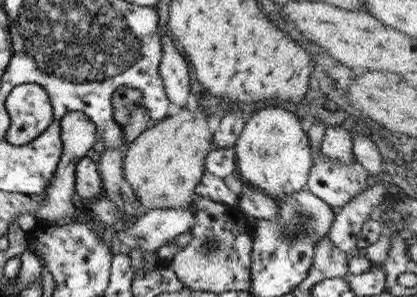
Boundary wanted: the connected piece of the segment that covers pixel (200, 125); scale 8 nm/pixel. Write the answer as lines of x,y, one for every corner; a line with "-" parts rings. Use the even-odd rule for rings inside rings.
201,104
195,107
195,111
179,108
177,114
167,115
149,125
126,146
122,161
122,172
132,189
132,197
149,210
190,208
211,145
212,134
207,128
207,116

